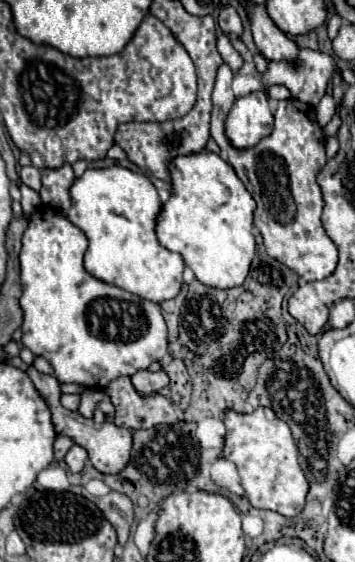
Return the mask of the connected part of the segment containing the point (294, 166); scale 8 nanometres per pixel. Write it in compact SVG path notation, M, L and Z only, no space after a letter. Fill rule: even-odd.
M222 63L216 75L214 91L212 91L210 131L222 151L222 159L226 159L234 167L236 175L246 185L248 193L258 203L254 213L254 225L260 229L264 237L266 253L272 259L288 265L304 281L326 279L334 273L338 265L338 247L328 237L320 221L324 197L316 177L328 159L324 151L326 139L324 139L322 127L316 121L316 111L314 107L304 105L294 97L278 101L272 134L264 137L264 141L260 141L258 147L254 149L234 149L224 135L226 115L236 99L230 89L232 77L234 73L230 65ZM308 205L314 205L314 207L308 207Z

